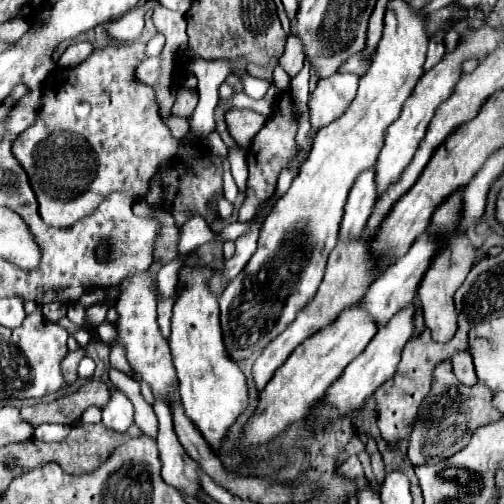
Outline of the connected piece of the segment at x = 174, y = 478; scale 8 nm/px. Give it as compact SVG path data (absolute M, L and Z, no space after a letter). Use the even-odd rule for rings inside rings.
M158 400L154 402L154 412L158 416L158 450L162 460L162 478L172 484L174 488L182 488L186 494L196 496L198 490L198 476L196 476L196 464L184 454L172 426L172 412L168 410L168 404Z

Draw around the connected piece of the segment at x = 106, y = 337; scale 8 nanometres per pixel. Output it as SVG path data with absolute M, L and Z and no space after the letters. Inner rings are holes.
M104 320L104 322L96 328L96 334L100 336L100 340L102 340L104 344L108 344L108 342L112 342L112 338L116 338L116 328L112 326L112 322Z

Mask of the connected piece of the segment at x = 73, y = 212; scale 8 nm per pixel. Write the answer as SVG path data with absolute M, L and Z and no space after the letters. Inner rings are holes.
M116 42L94 48L94 52L74 68L56 68L44 84L44 106L34 124L12 142L12 154L26 170L32 190L38 198L38 210L48 226L70 228L94 214L112 192L128 192L134 200L148 194L148 182L160 162L176 156L180 142L164 124L154 88L136 80L134 72L146 58L146 44Z

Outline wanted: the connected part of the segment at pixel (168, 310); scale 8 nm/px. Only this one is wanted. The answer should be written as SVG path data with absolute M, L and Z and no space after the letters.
M158 296L158 324L160 330L164 334L164 338L168 338L168 330L170 330L170 316L172 316L172 306L174 306L174 298L160 298Z

